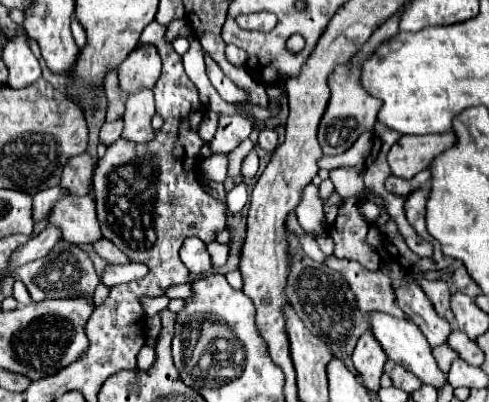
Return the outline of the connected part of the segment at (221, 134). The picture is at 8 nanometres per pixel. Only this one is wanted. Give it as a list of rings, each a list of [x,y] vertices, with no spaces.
[[[220,116],[218,132],[210,142],[212,154],[222,154],[234,150],[242,140],[246,140],[252,132],[252,122],[242,120],[240,116]]]

